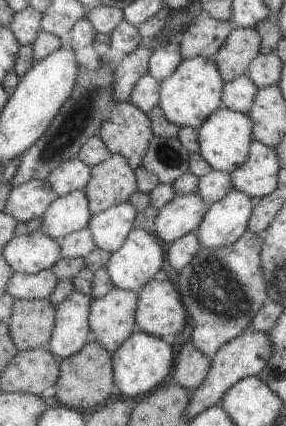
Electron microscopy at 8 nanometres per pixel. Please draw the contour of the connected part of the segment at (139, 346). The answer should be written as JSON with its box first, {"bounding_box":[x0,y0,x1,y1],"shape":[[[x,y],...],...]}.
{"bounding_box":[111,331,172,397],"shape":[[[134,331],[111,355],[112,377],[117,392],[136,397],[167,383],[172,370],[172,348],[169,342],[152,334]]]}

